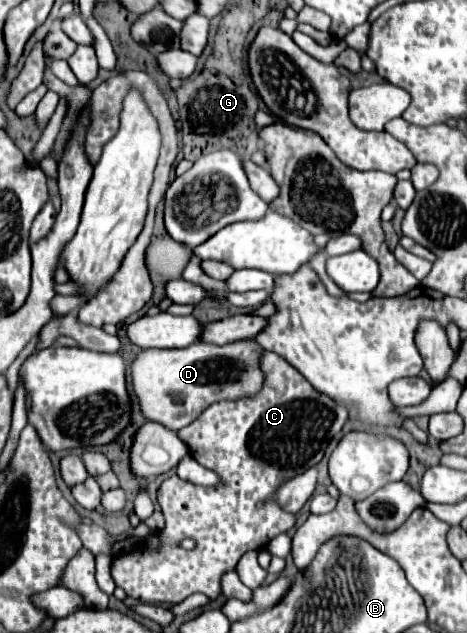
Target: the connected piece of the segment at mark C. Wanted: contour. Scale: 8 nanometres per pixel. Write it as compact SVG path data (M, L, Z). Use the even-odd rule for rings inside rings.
M264 353L262 367L266 373L266 381L260 397L214 403L206 411L202 411L202 415L194 423L178 431L178 437L190 447L192 457L206 469L218 471L224 483L220 487L200 487L184 483L178 475L170 475L162 481L158 489L158 503L162 507L166 525L162 531L158 531L158 549L150 549L148 543L142 541L132 551L124 551L112 557L112 579L128 593L128 597L140 603L162 607L178 605L196 591L208 595L210 599L216 599L220 595L222 571L234 569L244 553L264 549L270 539L294 527L296 515L284 511L272 497L282 483L294 479L296 475L322 461L330 439L344 427L348 409L332 401L328 395L316 391L290 363L286 363L276 353ZM186 537L196 541L194 551L180 549L180 539Z

